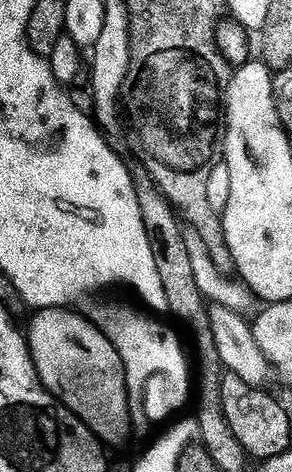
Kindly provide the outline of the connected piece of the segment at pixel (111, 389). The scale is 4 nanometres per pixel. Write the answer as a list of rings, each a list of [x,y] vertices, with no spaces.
[[[67,308],[36,309],[31,314],[26,340],[36,374],[45,389],[72,410],[101,442],[120,441],[128,433],[130,398],[124,366],[108,336],[87,317]]]

